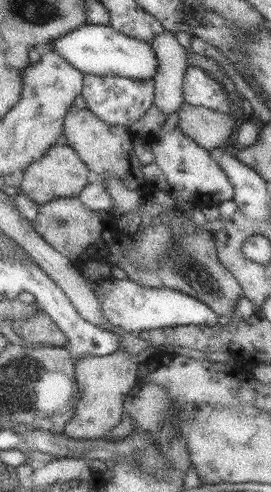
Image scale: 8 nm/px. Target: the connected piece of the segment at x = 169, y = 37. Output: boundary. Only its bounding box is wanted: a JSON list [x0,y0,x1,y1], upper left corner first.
[151,30,187,116]

